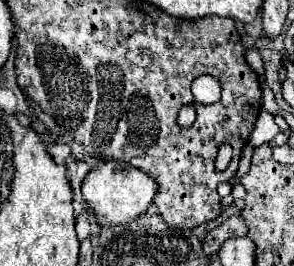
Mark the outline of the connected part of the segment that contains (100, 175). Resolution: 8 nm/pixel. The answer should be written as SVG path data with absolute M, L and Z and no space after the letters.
M113 161L99 165L97 169L89 171L89 175L83 179L83 199L93 209L93 215L97 217L97 223L101 227L131 223L139 215L147 213L155 197L155 191L157 191L155 181L149 175L145 175L141 169Z

